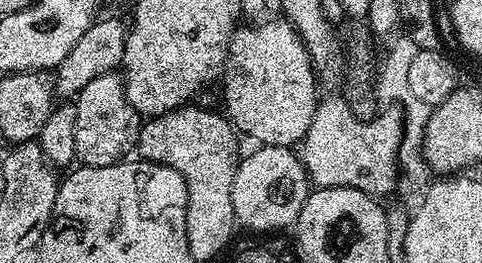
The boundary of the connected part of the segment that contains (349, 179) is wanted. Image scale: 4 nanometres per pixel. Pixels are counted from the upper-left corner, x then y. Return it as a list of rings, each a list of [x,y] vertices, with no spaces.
[[[342,92],[327,93],[318,98],[313,123],[309,123],[309,131],[301,142],[301,160],[312,186],[328,189],[329,187],[349,187],[369,193],[376,199],[383,199],[386,193],[394,194],[399,177],[398,148],[403,140],[403,110],[399,107],[387,107],[372,119],[361,122],[349,109],[349,103]]]

